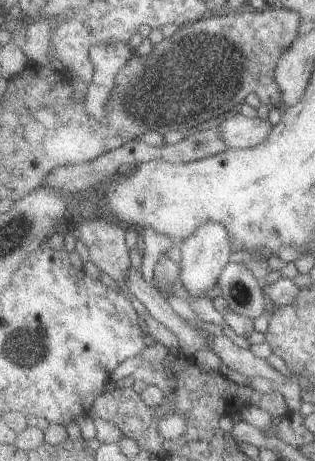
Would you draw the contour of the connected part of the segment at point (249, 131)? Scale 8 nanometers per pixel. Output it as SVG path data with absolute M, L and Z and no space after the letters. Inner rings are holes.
M240 113L223 120L218 130L229 148L250 149L262 145L270 138L275 128L275 125L266 118L246 117Z

